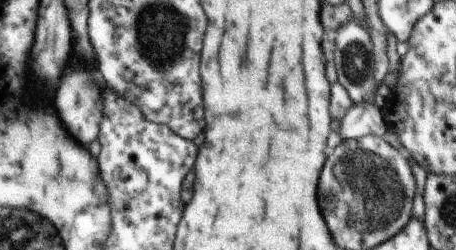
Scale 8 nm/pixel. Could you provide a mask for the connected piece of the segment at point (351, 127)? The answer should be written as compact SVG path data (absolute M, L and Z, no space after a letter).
M357 103L351 105L347 115L341 119L339 133L343 141L368 135L381 137L387 133L389 123L381 114L380 108L371 103Z

